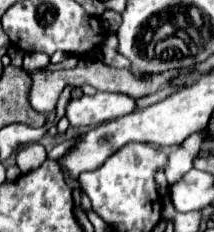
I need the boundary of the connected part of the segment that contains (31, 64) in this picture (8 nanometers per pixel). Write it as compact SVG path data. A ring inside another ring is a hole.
M25 53L22 66L26 70L36 70L44 68L50 63L51 58L44 53Z

